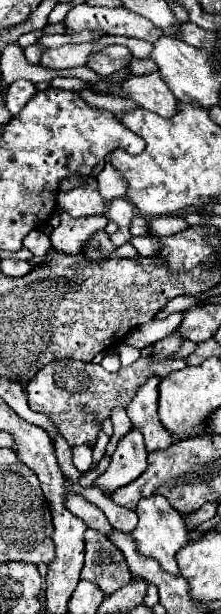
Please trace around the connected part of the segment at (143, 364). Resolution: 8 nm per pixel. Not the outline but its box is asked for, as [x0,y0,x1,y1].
[27,356,185,448]

